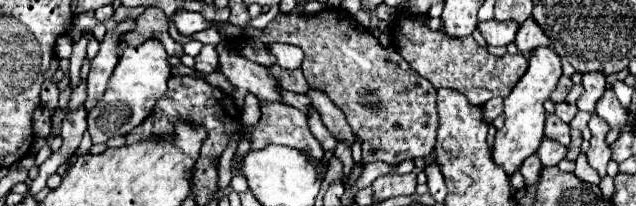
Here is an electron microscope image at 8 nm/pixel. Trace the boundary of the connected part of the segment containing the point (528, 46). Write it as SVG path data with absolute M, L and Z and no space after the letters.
M529 18L527 22L521 24L521 28L517 32L517 38L515 38L515 44L517 44L521 54L529 54L529 52L533 52L539 46L551 46L551 40L547 40L547 36L535 24L535 20Z

